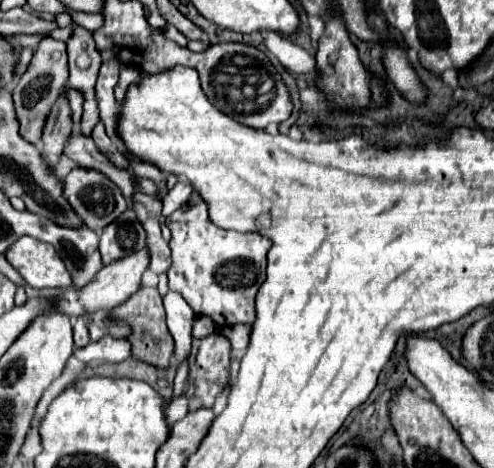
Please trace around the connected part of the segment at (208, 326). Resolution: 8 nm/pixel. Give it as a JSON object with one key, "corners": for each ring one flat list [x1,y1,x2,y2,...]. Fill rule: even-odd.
{"corners":[[197,316,192,327,192,337,200,339,216,331,216,325,206,316]]}

